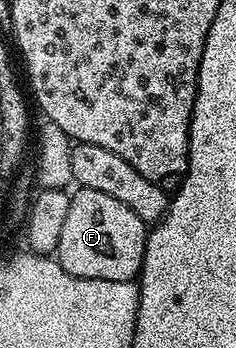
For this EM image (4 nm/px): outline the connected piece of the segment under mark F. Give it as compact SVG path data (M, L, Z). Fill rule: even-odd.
M79 187L70 197L70 205L60 229L56 259L60 267L68 274L93 280L124 282L134 280L142 270L142 259L146 249L148 224L141 221L124 203L116 201L111 195L102 194L99 190Z

